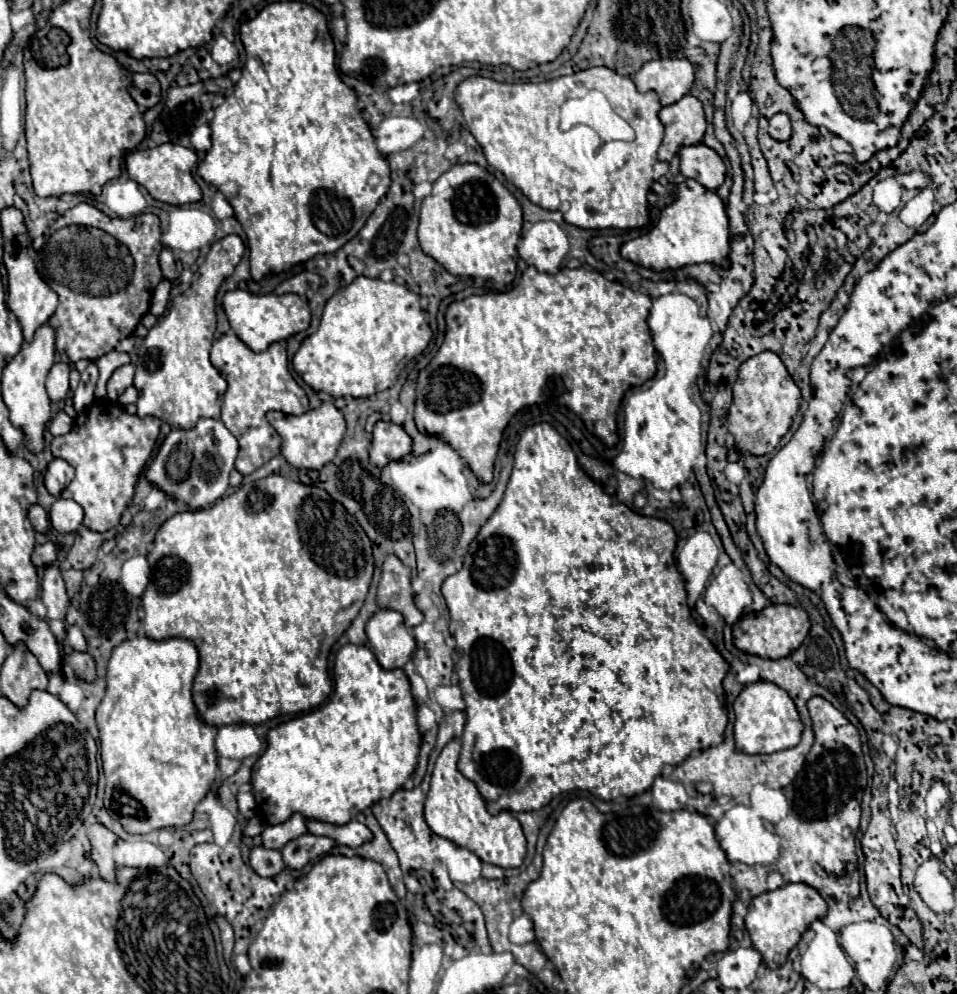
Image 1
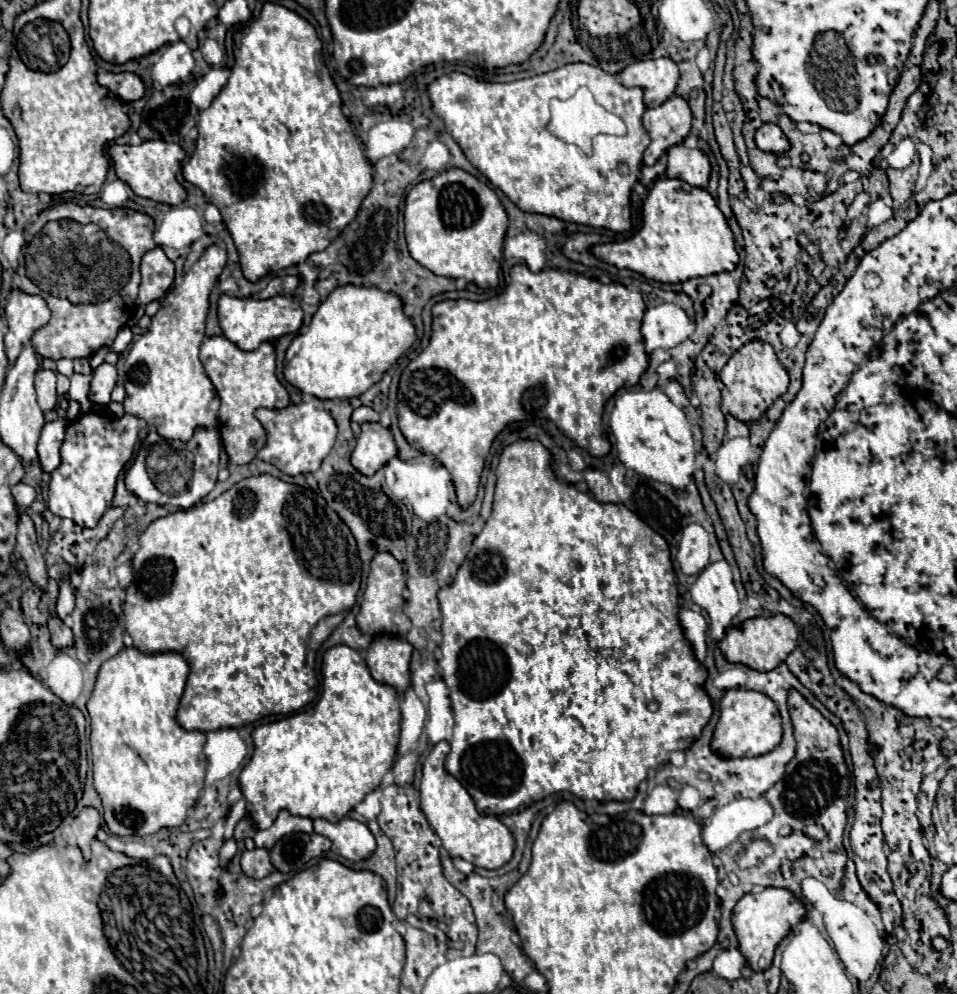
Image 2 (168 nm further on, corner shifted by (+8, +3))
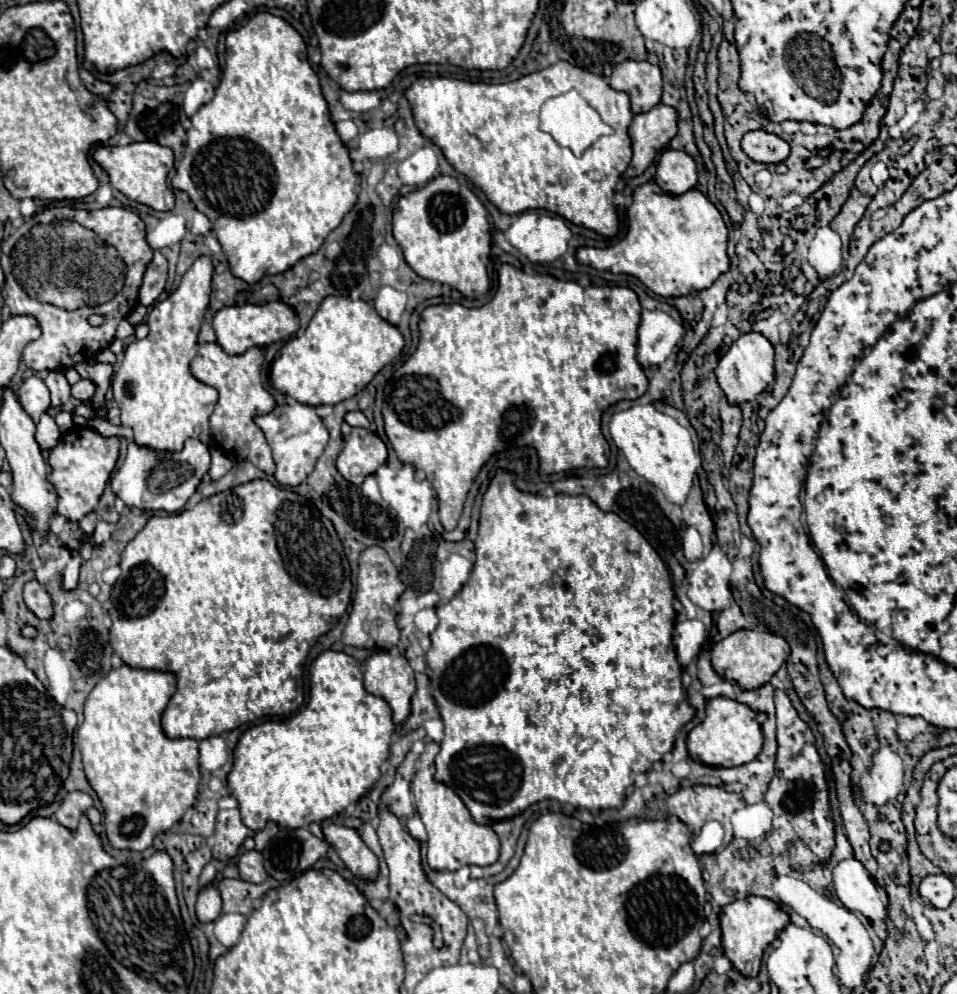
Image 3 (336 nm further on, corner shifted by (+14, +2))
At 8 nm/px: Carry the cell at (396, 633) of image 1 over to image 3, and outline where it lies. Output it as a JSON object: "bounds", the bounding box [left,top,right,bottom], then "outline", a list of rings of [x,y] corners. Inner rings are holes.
{"bounds":[364,652,416,726],"outline":[[[390,652],[370,656],[364,664],[364,688],[390,704],[396,726],[410,716],[410,698],[416,692],[416,682],[404,656],[392,658]]]}

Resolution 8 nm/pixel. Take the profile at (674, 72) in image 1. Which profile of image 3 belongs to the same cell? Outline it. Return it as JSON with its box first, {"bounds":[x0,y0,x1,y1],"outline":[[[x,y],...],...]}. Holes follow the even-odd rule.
{"bounds":[610,60,662,112],"outline":[[[624,60],[612,70],[610,86],[630,96],[632,112],[648,112],[660,102],[662,96],[662,74],[660,68],[650,62]]]}

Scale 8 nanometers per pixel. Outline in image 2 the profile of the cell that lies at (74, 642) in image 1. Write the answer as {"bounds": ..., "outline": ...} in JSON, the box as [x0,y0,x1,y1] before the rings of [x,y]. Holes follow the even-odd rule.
{"bounds":[56,581,74,619],"outline":[[[62,581],[60,585],[60,597],[58,597],[58,603],[56,603],[56,615],[60,619],[66,619],[74,609],[74,593],[70,589],[70,581]]]}

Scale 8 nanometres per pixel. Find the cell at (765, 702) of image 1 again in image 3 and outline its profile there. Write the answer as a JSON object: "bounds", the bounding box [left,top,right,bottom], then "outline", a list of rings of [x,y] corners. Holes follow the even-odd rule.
{"bounds":[686,696,762,768],"outline":[[[724,696],[708,700],[706,718],[704,722],[700,722],[688,732],[686,748],[692,760],[702,762],[706,766],[732,768],[732,766],[742,766],[746,762],[752,762],[762,750],[762,730],[756,720],[756,712]]]}

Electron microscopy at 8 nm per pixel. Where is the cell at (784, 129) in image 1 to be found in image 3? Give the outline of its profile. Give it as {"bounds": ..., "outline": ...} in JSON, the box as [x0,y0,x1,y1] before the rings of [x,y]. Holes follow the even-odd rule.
{"bounds":[742,130,790,164],"outline":[[[766,130],[748,132],[742,138],[742,150],[754,160],[762,164],[780,164],[790,154],[790,144],[776,134]]]}

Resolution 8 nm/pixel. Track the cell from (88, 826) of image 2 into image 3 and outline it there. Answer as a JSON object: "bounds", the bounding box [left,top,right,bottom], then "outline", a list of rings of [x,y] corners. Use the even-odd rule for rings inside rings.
{"bounds":[56,790,92,830],"outline":[[[74,790],[74,792],[68,792],[64,796],[64,800],[60,802],[60,808],[56,810],[56,820],[60,824],[64,824],[66,828],[74,830],[80,816],[92,806],[92,796],[86,794],[86,792],[80,792],[80,790]]]}

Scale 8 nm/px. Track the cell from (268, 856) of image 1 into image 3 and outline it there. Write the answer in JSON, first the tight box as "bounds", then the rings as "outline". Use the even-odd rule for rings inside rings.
{"bounds":[238,850,268,884],"outline":[[[250,850],[244,852],[238,860],[238,870],[240,870],[240,878],[246,882],[254,882],[260,884],[268,878],[264,864],[262,864],[262,854],[258,850]]]}

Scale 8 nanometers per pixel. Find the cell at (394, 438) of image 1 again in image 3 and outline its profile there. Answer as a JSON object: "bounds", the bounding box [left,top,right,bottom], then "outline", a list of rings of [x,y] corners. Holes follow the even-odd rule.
{"bounds":[336,428,386,484],"outline":[[[352,428],[348,442],[338,454],[336,468],[352,484],[362,484],[366,476],[374,474],[386,462],[384,442],[370,430]]]}

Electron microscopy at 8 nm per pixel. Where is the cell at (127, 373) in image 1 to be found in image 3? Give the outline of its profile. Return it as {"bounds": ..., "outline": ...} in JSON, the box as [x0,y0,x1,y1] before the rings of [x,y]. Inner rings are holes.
{"bounds":[72,380,96,402],"outline":[[[80,380],[78,384],[74,384],[74,386],[72,386],[72,398],[82,400],[82,402],[92,400],[94,390],[96,390],[96,388],[94,388],[94,384],[92,384],[90,380]]]}

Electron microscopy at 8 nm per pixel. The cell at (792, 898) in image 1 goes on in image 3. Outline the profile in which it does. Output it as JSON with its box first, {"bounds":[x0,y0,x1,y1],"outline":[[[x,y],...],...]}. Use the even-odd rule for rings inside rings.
{"bounds":[720,896,790,978],"outline":[[[748,896],[742,900],[734,900],[724,906],[720,912],[720,928],[722,928],[722,948],[726,958],[732,962],[734,970],[738,970],[746,978],[754,978],[760,970],[762,954],[768,944],[774,942],[778,932],[790,924],[788,914],[772,900],[760,896]]]}

